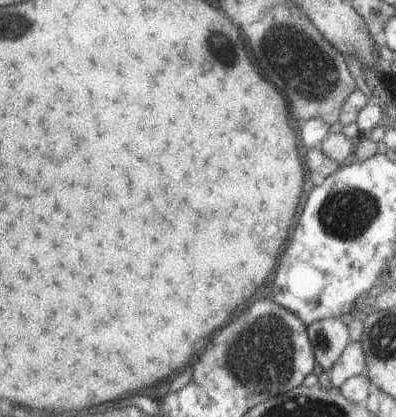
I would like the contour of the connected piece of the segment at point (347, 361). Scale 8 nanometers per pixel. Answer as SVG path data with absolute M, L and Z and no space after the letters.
M353 338L326 372L330 386L338 389L341 384L344 384L345 380L364 372L364 370L365 358L360 340Z

